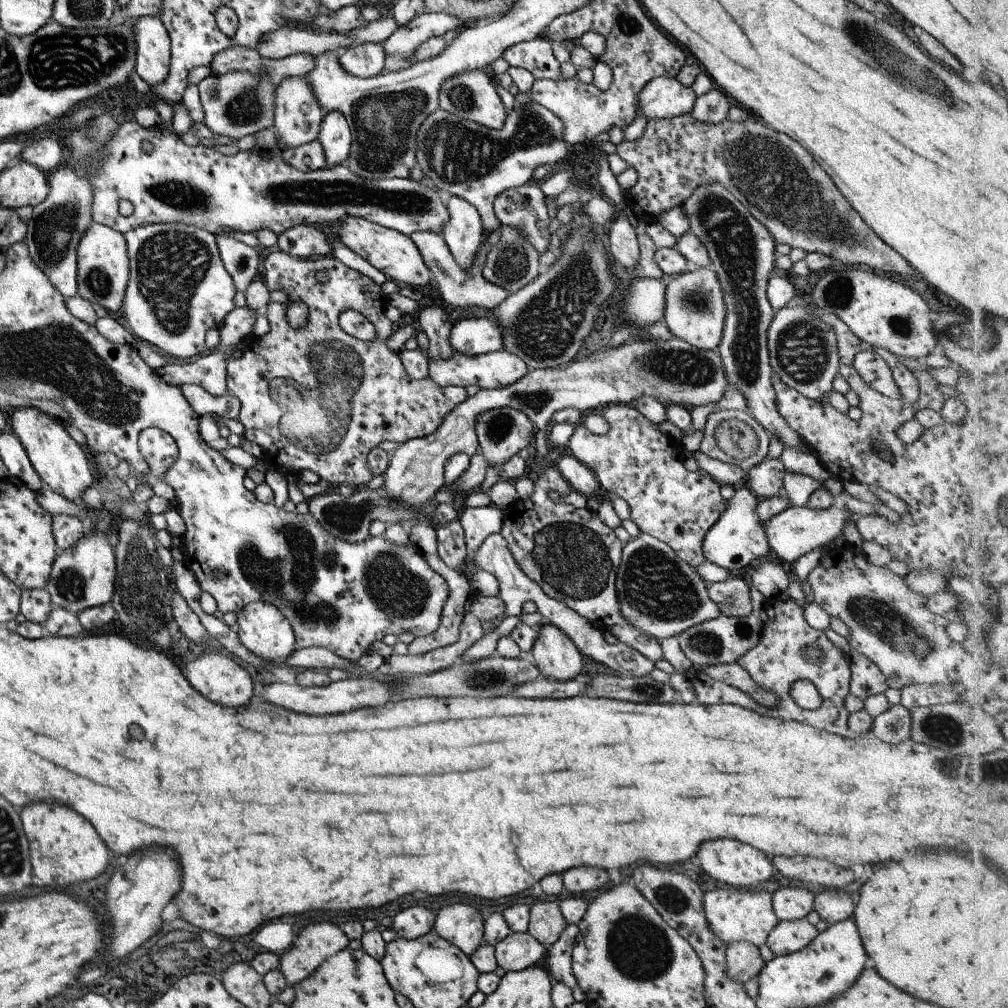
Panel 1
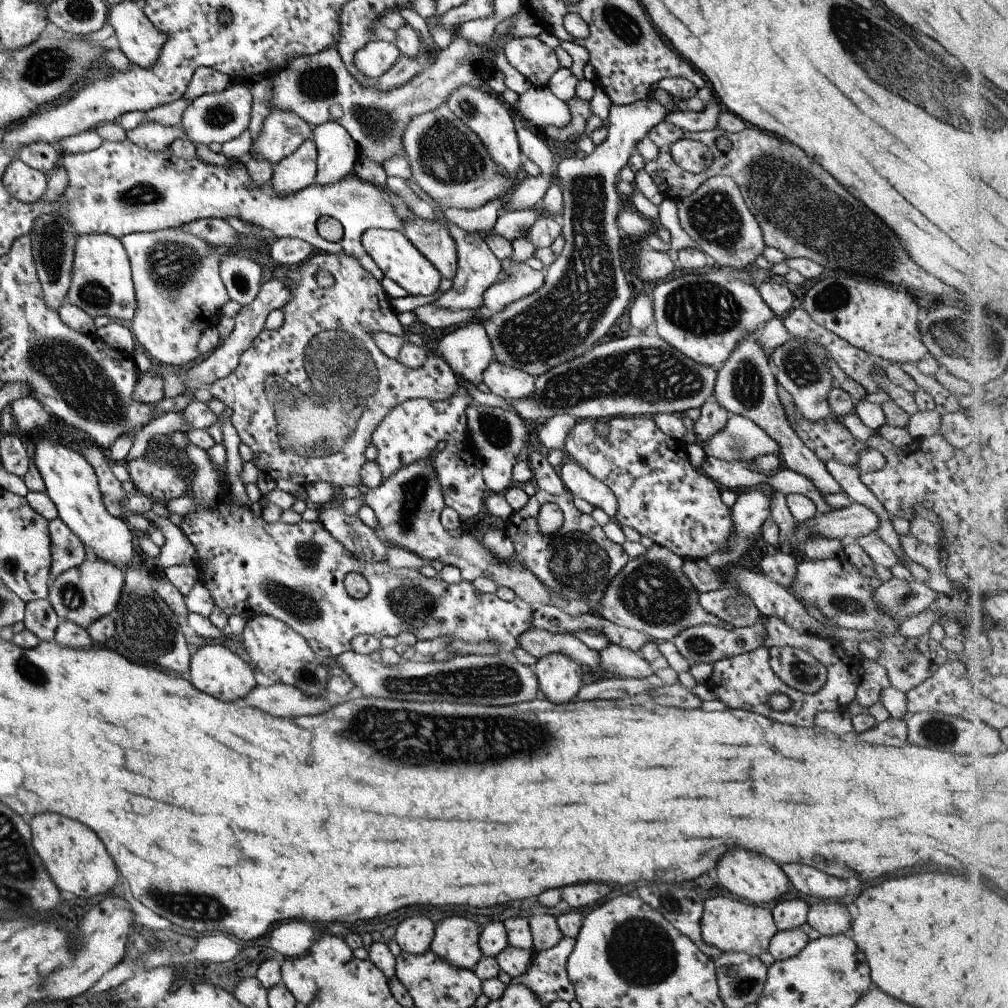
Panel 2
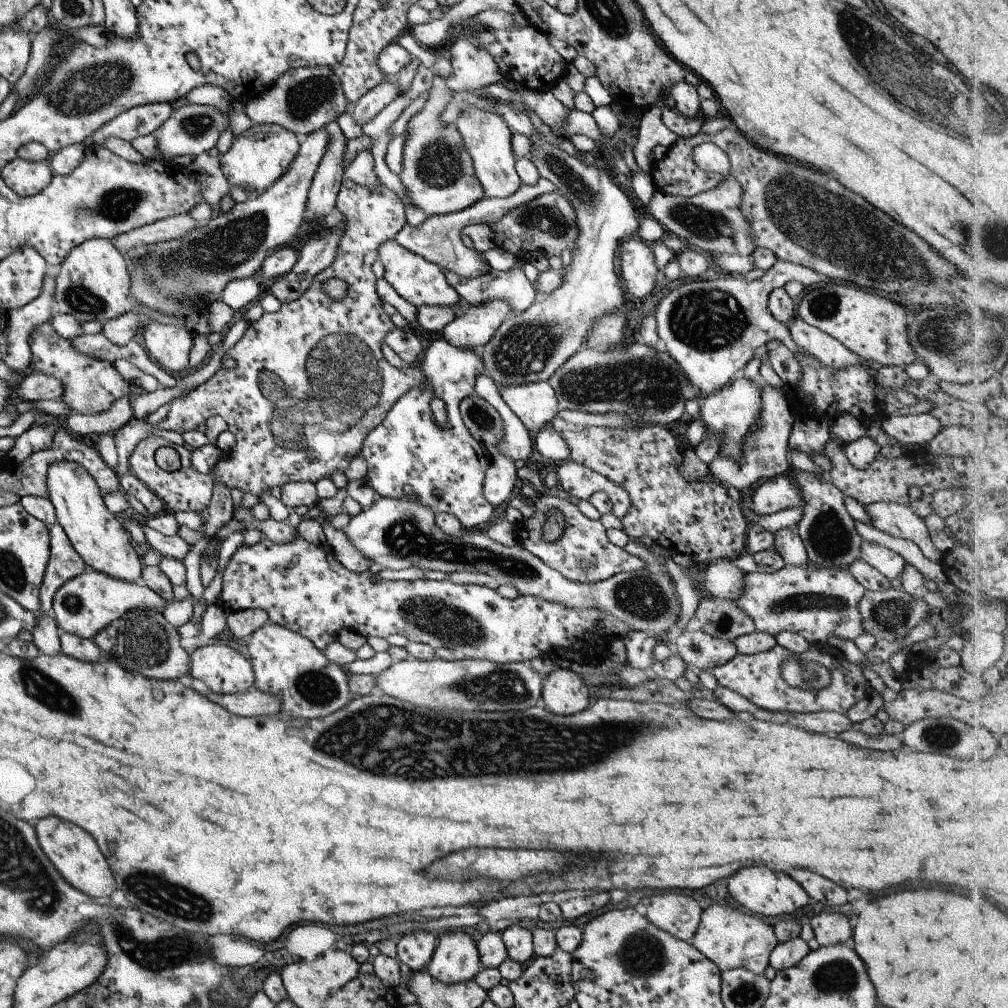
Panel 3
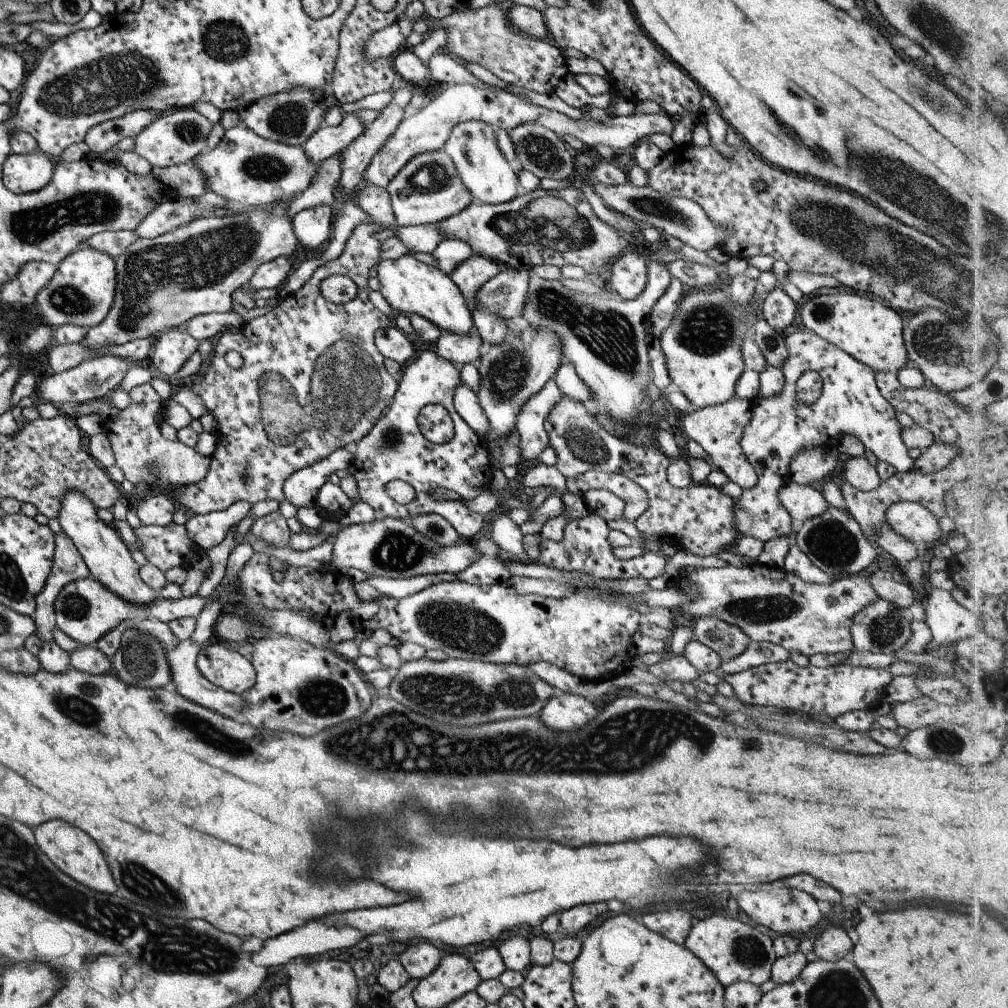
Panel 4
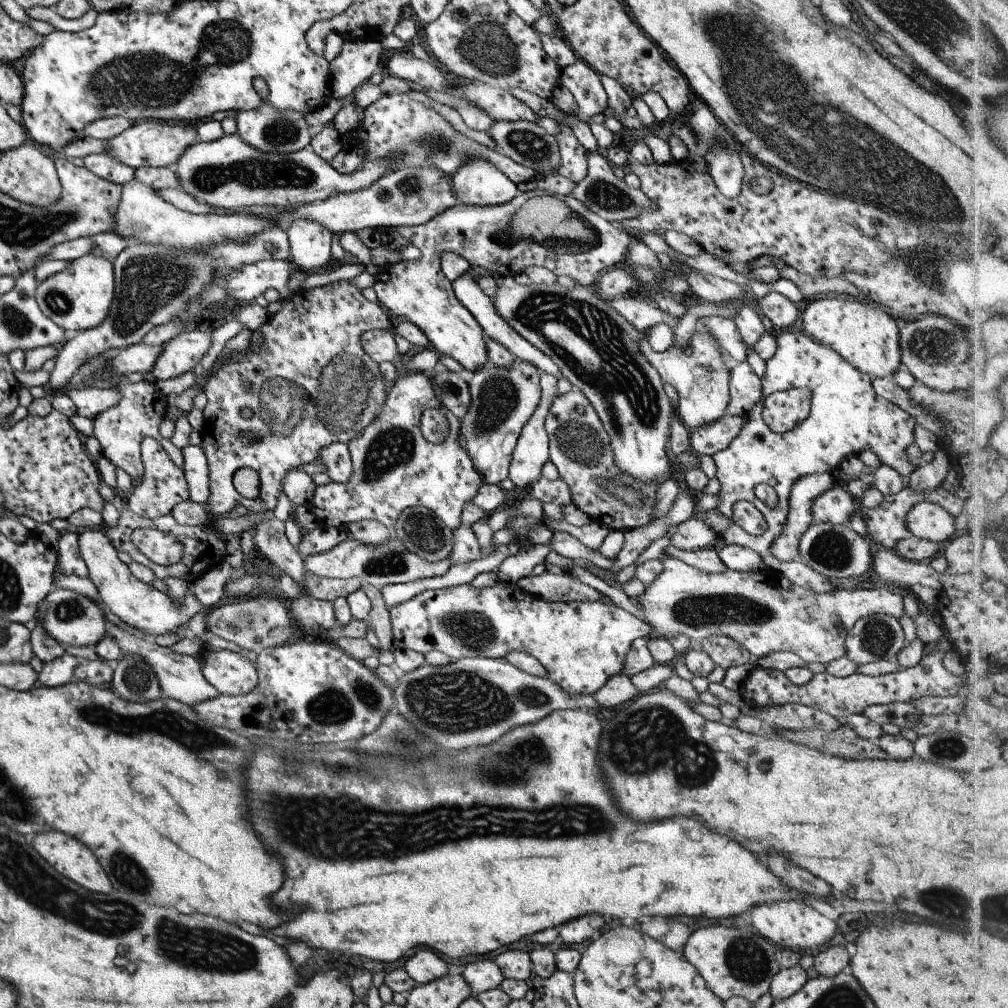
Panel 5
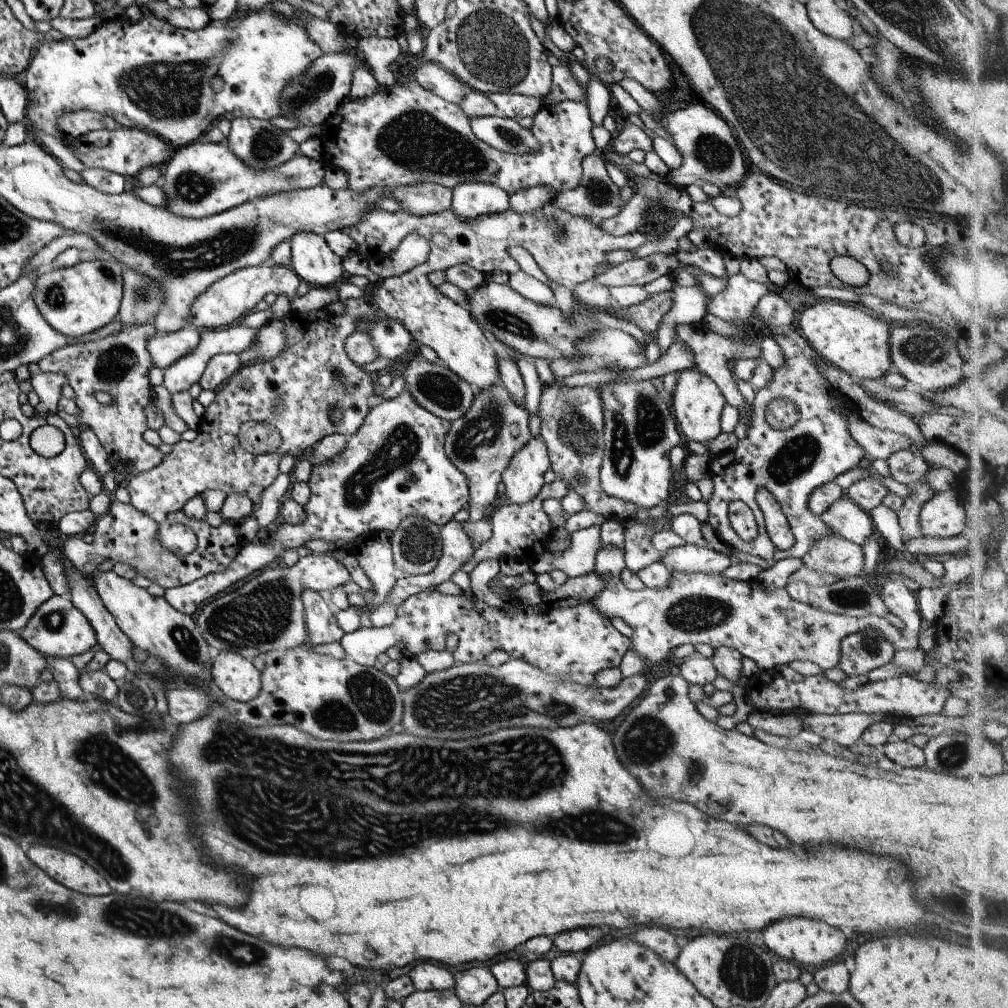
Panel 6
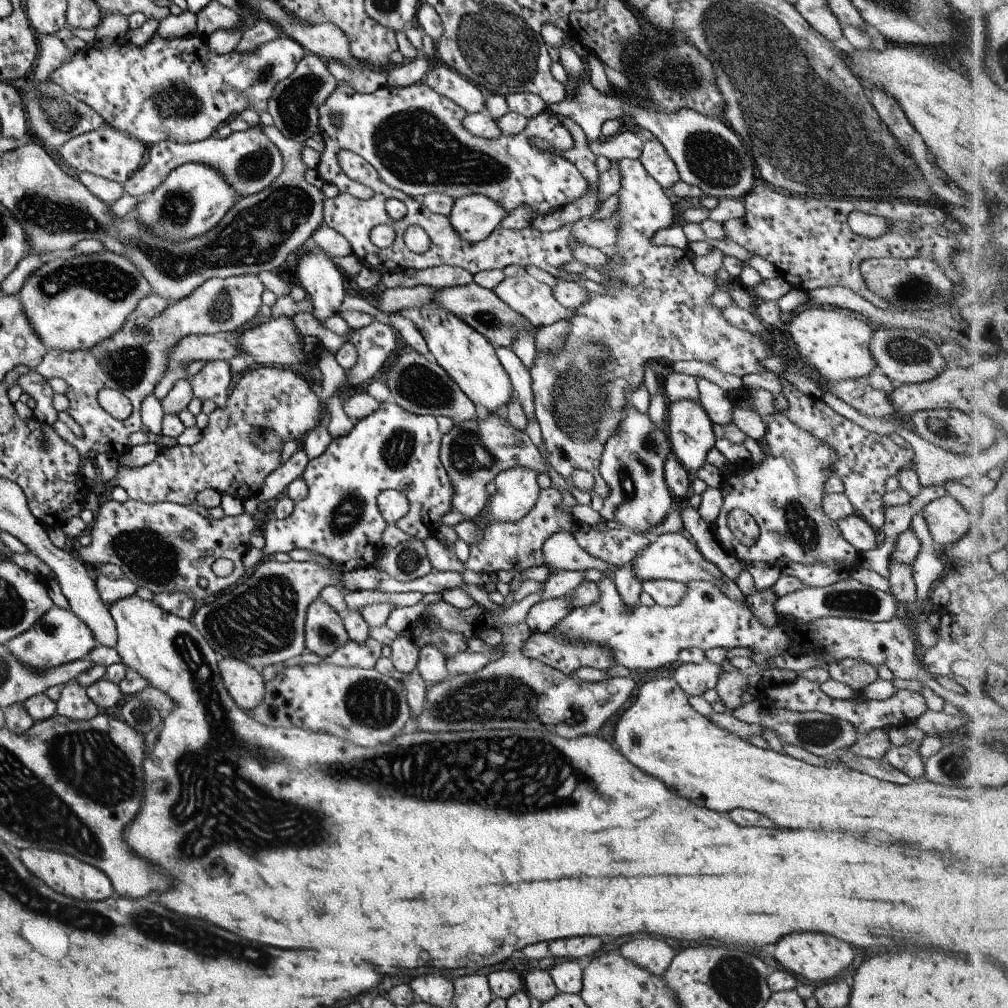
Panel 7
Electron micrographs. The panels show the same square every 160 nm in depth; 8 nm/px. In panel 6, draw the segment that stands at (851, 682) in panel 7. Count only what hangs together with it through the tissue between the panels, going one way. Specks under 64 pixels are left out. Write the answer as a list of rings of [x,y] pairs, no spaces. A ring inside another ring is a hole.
[[[865,627],[842,638],[837,667],[853,677],[887,664],[894,654],[894,646],[875,627]]]

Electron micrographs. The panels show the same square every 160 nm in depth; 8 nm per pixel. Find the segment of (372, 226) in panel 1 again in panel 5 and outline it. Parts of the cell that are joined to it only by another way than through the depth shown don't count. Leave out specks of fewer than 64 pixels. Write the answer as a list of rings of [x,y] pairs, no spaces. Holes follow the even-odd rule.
[[[541,190],[518,192],[511,200],[500,205],[477,206],[457,202],[422,225],[403,225],[398,226],[397,230],[411,246],[418,247],[422,255],[414,261],[389,264],[373,276],[372,289],[376,294],[377,303],[385,310],[393,312],[395,316],[401,316],[415,324],[425,334],[435,352],[456,360],[464,368],[466,376],[488,362],[484,345],[485,334],[469,311],[456,299],[452,283],[442,273],[439,262],[441,252],[458,254],[468,262],[469,266],[486,269],[494,276],[514,276],[523,273],[523,269],[527,266],[544,266],[556,276],[570,276],[575,280],[575,285],[586,287],[595,284],[597,277],[604,274],[605,268],[622,264],[632,239],[632,236],[619,225],[602,219],[575,197],[569,209],[564,205],[563,198],[556,198],[551,193]]]

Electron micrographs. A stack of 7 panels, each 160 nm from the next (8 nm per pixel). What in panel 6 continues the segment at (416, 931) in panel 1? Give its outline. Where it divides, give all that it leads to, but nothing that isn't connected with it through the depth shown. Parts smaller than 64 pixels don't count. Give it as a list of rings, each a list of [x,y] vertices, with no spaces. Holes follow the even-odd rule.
[[[431,961],[419,962],[408,971],[408,977],[415,991],[451,989],[454,978],[445,968],[431,964]]]

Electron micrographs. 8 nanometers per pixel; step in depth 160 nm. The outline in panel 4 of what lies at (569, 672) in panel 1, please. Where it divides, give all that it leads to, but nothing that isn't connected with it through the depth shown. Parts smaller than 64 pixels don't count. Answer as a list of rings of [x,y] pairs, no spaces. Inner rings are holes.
[[[558,692],[547,700],[537,717],[541,726],[549,728],[551,732],[569,732],[585,726],[585,722],[591,722],[595,714],[595,706],[589,700]]]

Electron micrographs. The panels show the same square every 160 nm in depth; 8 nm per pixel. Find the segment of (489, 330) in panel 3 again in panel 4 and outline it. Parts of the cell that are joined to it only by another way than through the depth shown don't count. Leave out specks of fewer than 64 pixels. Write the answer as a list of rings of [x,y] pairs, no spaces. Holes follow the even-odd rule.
[[[473,327],[469,336],[457,336],[457,334],[440,334],[435,343],[434,352],[451,362],[455,368],[477,360],[479,357],[479,344],[481,339]]]

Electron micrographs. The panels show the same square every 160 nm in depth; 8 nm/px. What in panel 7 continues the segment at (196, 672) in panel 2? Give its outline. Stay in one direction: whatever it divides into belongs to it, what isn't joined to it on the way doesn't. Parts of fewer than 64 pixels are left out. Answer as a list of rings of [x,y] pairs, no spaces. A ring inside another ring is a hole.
[[[223,658],[218,670],[229,697],[235,705],[247,712],[264,699],[264,683],[251,666],[235,658]]]

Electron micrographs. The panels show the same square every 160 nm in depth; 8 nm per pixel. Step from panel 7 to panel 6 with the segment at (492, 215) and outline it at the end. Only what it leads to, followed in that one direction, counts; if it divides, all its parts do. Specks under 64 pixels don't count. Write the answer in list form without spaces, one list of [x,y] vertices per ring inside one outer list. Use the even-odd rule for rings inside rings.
[[[462,182],[452,190],[451,209],[462,221],[507,210],[509,195],[488,182]]]

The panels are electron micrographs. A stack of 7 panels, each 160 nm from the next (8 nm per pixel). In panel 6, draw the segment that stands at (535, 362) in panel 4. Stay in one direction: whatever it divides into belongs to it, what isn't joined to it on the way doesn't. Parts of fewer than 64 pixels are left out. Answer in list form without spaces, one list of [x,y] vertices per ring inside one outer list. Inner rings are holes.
[[[496,376],[494,383],[473,393],[467,412],[450,421],[450,427],[444,438],[444,453],[451,464],[464,474],[468,484],[468,521],[477,522],[483,517],[483,510],[499,502],[496,483],[502,480],[502,472],[509,459],[529,440],[527,429],[528,412],[515,402],[501,379]]]

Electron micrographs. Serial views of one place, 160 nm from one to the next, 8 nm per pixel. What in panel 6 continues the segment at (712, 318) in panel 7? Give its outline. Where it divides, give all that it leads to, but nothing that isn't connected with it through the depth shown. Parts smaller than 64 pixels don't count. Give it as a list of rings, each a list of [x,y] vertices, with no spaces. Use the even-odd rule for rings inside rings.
[[[672,291],[650,294],[648,299],[624,309],[607,309],[610,315],[625,319],[637,326],[645,334],[645,338],[653,338],[657,325],[672,302]],[[554,381],[550,385],[543,386],[538,402],[538,413],[541,419],[540,437],[544,440],[544,445],[546,446],[550,469],[556,474],[557,478],[568,482],[569,486],[577,492],[581,500],[583,500],[584,508],[595,514],[600,514],[604,520],[615,521],[619,524],[635,520],[640,515],[637,507],[630,502],[610,497],[600,490],[598,470],[602,463],[604,436],[602,431],[602,406],[598,388],[591,388],[586,385],[573,388],[558,388]]]

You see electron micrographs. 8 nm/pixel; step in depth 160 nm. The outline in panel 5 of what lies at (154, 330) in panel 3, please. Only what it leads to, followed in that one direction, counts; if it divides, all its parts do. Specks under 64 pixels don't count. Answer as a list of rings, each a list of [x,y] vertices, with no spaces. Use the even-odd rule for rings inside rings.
[[[204,324],[193,332],[181,331],[163,344],[149,372],[155,380],[167,380],[192,370],[207,352],[210,334]]]

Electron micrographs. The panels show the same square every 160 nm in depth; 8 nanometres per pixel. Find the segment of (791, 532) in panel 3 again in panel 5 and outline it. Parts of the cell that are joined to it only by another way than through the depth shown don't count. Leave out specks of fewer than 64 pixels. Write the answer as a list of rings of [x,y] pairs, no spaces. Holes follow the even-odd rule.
[[[770,552],[761,555],[765,568],[779,571],[784,578],[793,584],[805,587],[815,593],[826,593],[833,589],[829,579],[816,573],[812,568],[797,560],[778,561]]]

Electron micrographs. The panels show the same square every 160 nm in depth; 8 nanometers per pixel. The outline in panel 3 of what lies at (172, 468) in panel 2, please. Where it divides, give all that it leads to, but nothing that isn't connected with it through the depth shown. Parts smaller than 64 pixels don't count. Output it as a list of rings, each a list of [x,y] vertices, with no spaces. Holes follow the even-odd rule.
[[[345,179],[340,182],[339,192],[335,203],[335,211],[346,220],[345,232],[335,247],[333,262],[318,272],[307,287],[294,301],[280,304],[274,313],[265,313],[254,322],[247,325],[240,339],[223,355],[233,358],[236,362],[234,369],[217,369],[214,374],[202,384],[193,387],[187,394],[169,402],[168,410],[175,408],[175,420],[204,420],[203,416],[221,416],[227,429],[235,437],[235,445],[228,451],[226,460],[215,462],[211,472],[198,473],[190,463],[190,452],[182,445],[170,443],[157,435],[149,435],[137,442],[132,453],[128,456],[128,470],[135,475],[157,498],[165,504],[165,511],[170,514],[175,511],[202,510],[212,498],[212,482],[217,477],[227,488],[239,489],[243,494],[250,492],[258,498],[259,493],[270,490],[273,486],[282,487],[293,481],[309,481],[315,484],[321,479],[330,479],[335,472],[347,468],[353,456],[359,454],[363,439],[385,418],[385,413],[392,404],[412,387],[421,387],[424,374],[418,364],[405,367],[391,366],[384,358],[380,349],[383,337],[395,326],[389,316],[381,309],[382,300],[376,293],[375,276],[371,271],[371,263],[378,258],[378,246],[394,238],[395,234],[405,226],[404,206],[400,198],[381,184],[375,188],[367,188]],[[329,279],[339,279],[346,284],[346,293],[340,299],[332,299],[324,290],[323,283]],[[259,376],[283,376],[293,380],[293,388],[301,390],[301,408],[309,412],[309,406],[315,406],[323,416],[313,418],[307,416],[307,424],[325,424],[327,438],[319,438],[320,432],[309,436],[305,450],[287,450],[279,448],[269,432],[269,418],[273,416],[273,404],[263,398],[259,386]],[[160,446],[173,448],[180,461],[179,469],[166,472],[153,461],[153,453]]]

